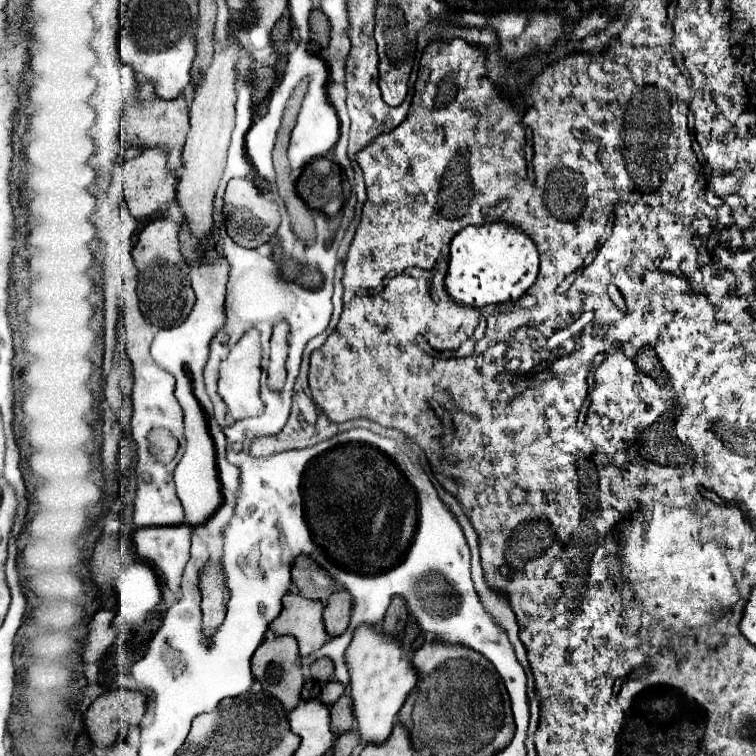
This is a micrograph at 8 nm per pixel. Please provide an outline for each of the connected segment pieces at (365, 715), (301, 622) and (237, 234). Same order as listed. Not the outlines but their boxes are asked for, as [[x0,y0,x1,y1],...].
[[346,625,416,745],[270,593,330,657],[224,179,280,247]]

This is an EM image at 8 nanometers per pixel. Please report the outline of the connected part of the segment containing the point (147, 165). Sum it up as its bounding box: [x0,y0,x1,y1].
[122,147,176,219]

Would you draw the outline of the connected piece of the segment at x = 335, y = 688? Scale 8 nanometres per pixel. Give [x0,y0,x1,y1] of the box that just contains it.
[318,681,344,707]

